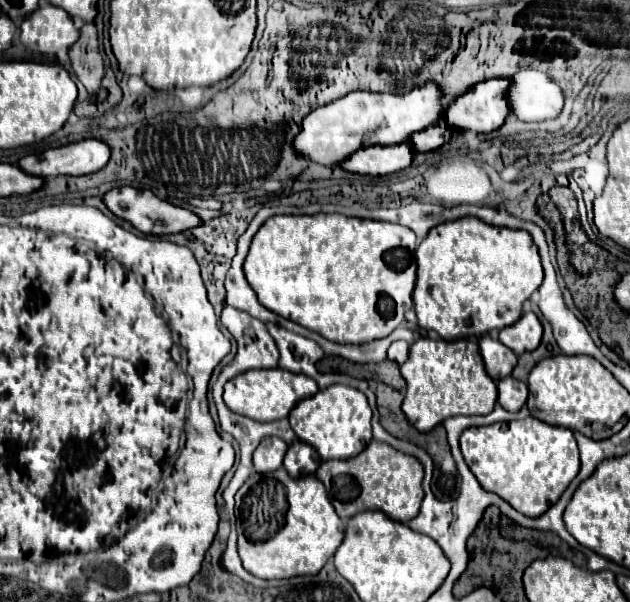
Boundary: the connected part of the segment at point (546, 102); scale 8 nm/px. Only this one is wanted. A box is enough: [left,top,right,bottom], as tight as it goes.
[508,69,562,121]

